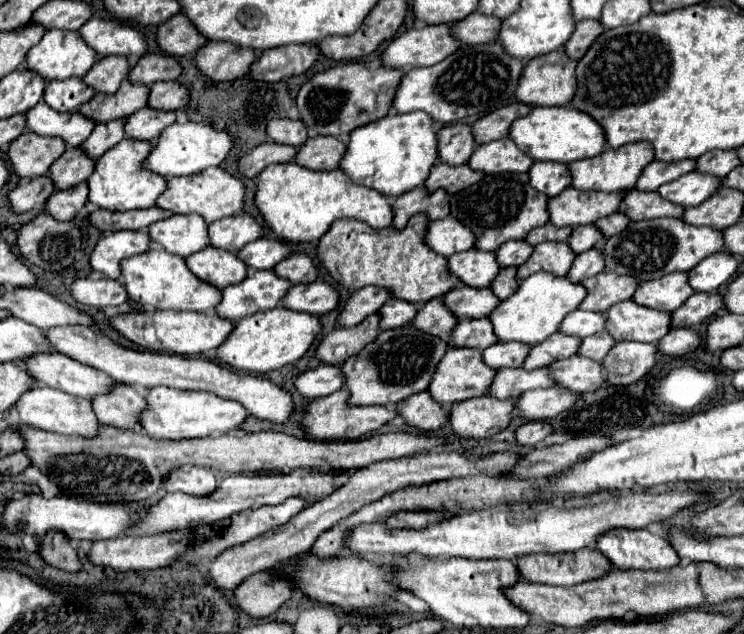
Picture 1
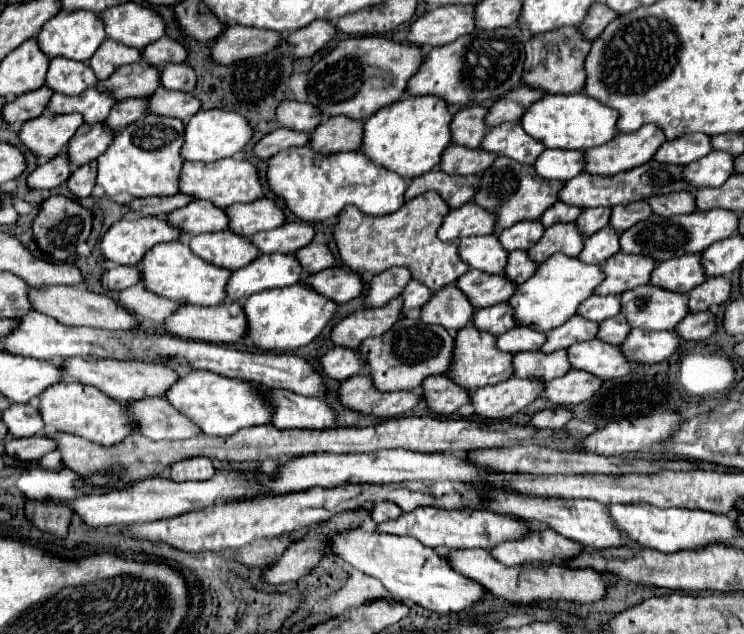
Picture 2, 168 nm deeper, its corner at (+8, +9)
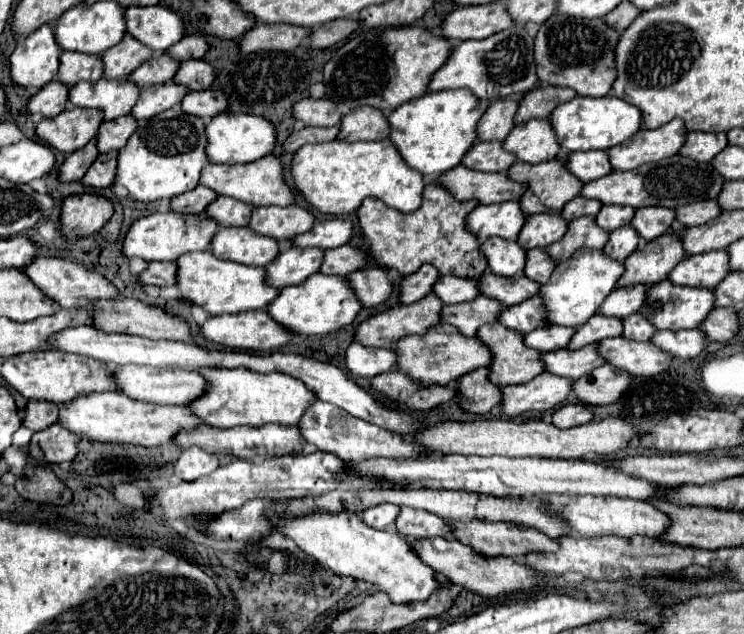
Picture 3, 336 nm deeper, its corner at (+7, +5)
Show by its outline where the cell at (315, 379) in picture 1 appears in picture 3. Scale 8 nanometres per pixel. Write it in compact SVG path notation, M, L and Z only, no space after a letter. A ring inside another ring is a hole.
M351 343L345 351L345 367L355 377L375 377L385 371L395 371L397 355L391 349L369 349L359 343Z

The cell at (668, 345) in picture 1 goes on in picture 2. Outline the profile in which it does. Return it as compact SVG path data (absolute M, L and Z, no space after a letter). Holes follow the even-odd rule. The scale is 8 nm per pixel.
M700 311L700 313L690 313L688 319L684 319L678 327L676 333L684 341L704 341L710 335L714 335L718 329L716 317L710 311Z

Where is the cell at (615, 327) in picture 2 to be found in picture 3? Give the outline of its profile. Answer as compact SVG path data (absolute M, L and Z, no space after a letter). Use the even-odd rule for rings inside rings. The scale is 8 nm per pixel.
M633 313L629 317L623 319L623 339L631 339L631 341L649 341L651 335L655 333L655 327L641 317L639 313Z

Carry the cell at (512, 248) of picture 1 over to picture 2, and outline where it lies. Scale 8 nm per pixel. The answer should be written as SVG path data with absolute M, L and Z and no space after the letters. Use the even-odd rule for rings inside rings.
M520 221L508 229L504 229L498 239L502 241L506 251L530 249L544 235L544 225L540 221Z

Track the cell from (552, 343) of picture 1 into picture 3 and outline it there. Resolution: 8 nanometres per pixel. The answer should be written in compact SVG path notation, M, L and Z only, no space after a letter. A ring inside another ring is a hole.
M593 315L593 319L589 319L585 325L581 325L573 339L569 341L567 349L581 349L585 345L591 343L599 343L601 339L607 337L619 337L621 335L621 319L613 319L613 317L601 317L601 315Z

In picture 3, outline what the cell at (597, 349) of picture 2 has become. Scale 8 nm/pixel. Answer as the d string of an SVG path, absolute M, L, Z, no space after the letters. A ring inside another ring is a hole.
M621 337L603 339L597 347L597 353L611 367L629 373L631 377L651 377L663 373L671 365L671 357L663 351L657 351L649 341L625 341Z

